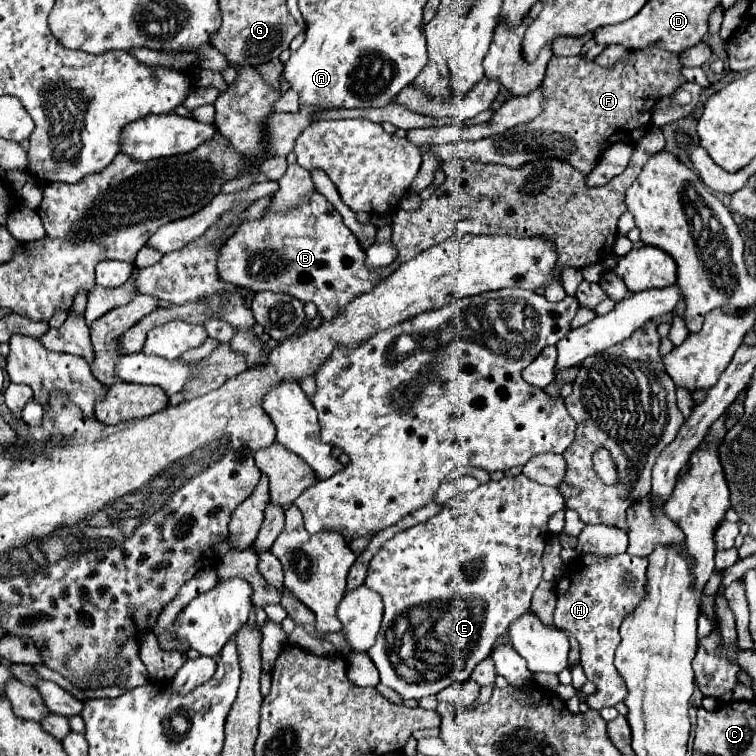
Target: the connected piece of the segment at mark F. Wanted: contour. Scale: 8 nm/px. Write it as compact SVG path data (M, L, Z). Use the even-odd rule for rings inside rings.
M655 47L637 49L611 69L601 67L597 63L589 63L583 57L551 57L547 75L543 79L547 103L545 103L545 111L537 119L533 119L531 123L511 127L501 135L491 135L477 141L453 141L445 145L433 145L427 151L435 155L439 161L469 159L469 161L481 161L481 163L503 163L509 167L521 167L527 161L537 157L557 157L571 163L581 173L589 173L609 145L635 143L651 127L651 113L655 103L661 97L671 95L683 83L685 83L685 77L681 75L679 55L667 53Z

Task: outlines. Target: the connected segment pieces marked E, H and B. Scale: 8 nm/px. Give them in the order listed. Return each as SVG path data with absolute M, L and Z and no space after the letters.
M515 475L515 477L503 477L501 481L489 481L485 485L479 485L475 491L471 493L463 493L457 495L455 499L451 499L449 503L443 505L443 511L439 515L435 515L433 519L419 523L407 531L397 533L393 539L389 539L379 553L373 557L373 561L369 563L369 573L365 579L365 585L369 585L369 589L381 593L383 603L385 603L385 615L383 615L383 623L381 623L381 631L377 633L377 641L375 645L367 651L369 657L373 659L375 667L379 669L381 675L381 683L395 689L403 699L421 699L427 695L437 695L439 691L443 691L445 687L453 685L453 683L461 683L467 681L471 677L473 667L491 655L493 643L497 641L499 635L503 635L509 627L509 623L513 619L517 619L519 615L523 615L525 611L529 611L529 603L531 603L531 595L537 589L541 575L543 575L543 565L541 565L541 555L543 555L543 547L547 541L547 521L549 517L563 509L563 497L559 495L557 487L545 487L539 483L533 483L531 479L525 479L525 475Z
M621 553L609 559L599 555L581 555L563 569L563 575L555 583L557 607L553 623L571 633L581 645L581 667L587 679L597 685L597 693L585 699L591 709L599 711L603 707L615 707L619 701L625 701L625 681L615 669L613 659L623 619L629 617L635 611L635 603L645 597L647 565L647 557L633 557L629 553Z
M317 191L289 211L265 211L259 219L243 221L221 249L219 275L255 293L289 293L303 303L315 303L323 323L333 321L353 297L373 291L383 279L375 267L367 267L359 239Z

